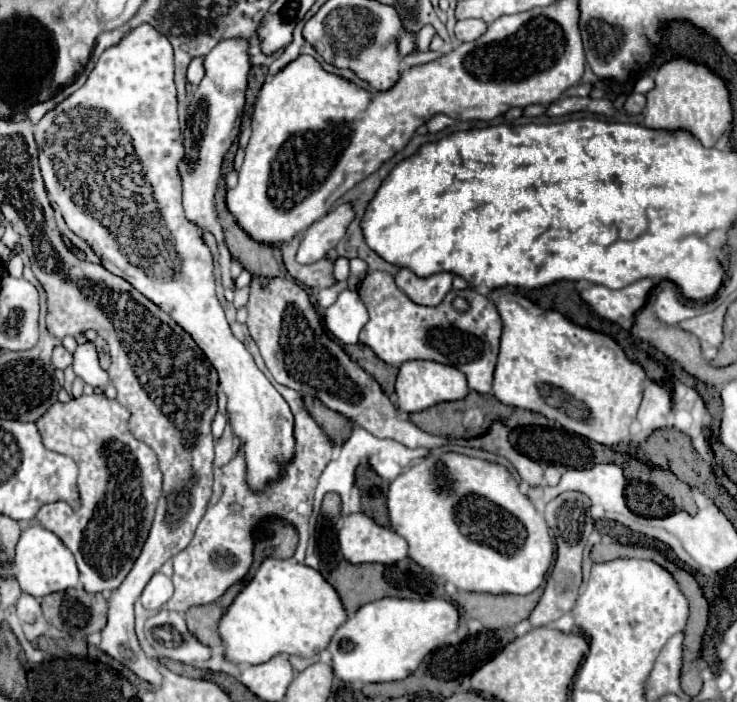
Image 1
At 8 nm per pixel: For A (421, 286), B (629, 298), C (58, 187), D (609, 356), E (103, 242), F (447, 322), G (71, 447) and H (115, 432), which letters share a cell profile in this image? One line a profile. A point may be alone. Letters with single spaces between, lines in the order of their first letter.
A
B
C E
D
F
G H

